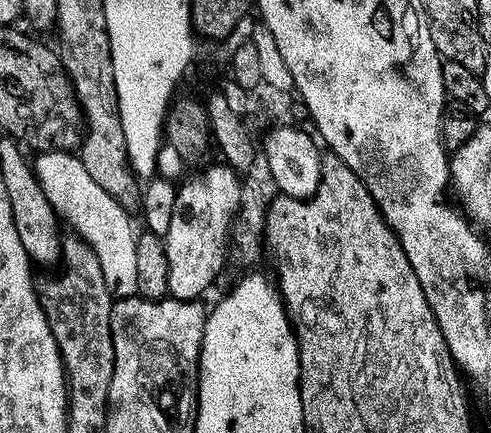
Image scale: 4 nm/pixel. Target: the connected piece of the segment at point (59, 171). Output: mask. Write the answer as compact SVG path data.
M68 151L39 152L32 168L40 188L46 193L59 220L68 221L69 227L79 238L91 245L102 268L103 280L112 297L129 299L137 296L138 277L134 275L135 232L127 208L110 195L87 172L79 154Z

